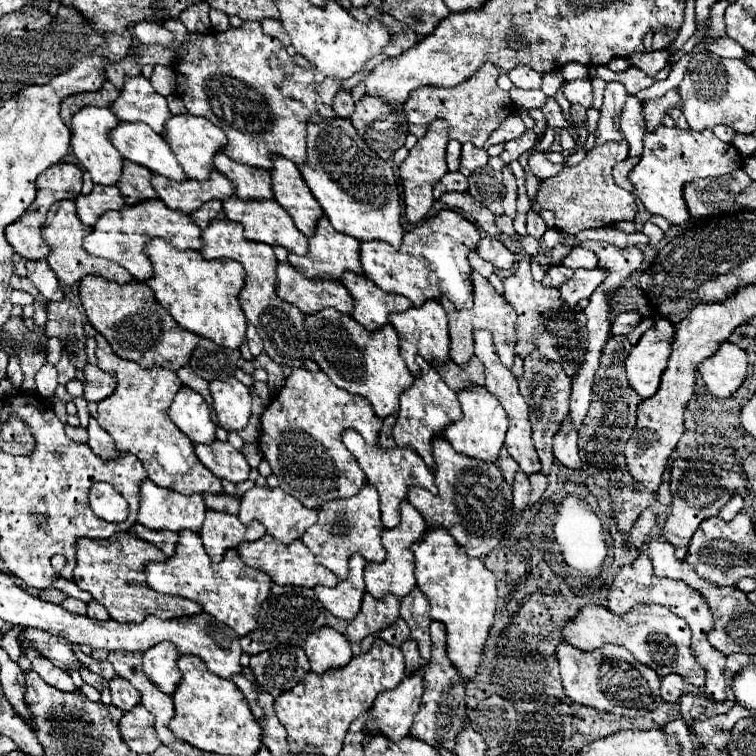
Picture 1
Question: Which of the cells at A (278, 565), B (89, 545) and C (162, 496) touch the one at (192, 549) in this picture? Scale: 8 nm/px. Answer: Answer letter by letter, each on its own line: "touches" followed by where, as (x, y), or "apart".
A: touches (253, 567)
B: touches (166, 593)
C: touches (188, 529)

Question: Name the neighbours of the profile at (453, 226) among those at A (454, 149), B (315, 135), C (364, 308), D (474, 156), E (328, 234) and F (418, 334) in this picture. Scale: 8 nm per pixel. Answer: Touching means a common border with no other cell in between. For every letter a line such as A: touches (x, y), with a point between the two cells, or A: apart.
A: apart
B: touches (387, 242)
C: touches (385, 291)
D: apart
E: touches (359, 257)
F: touches (424, 302)

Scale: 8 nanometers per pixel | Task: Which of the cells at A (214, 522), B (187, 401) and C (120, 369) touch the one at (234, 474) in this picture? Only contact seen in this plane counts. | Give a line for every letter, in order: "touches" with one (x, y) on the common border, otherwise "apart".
A: apart
B: touches (205, 443)
C: touches (205, 465)

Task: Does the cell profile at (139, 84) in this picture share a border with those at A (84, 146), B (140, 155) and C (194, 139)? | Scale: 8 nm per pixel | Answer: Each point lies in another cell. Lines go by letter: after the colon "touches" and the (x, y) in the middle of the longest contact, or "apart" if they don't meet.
A: touches (113, 113)
B: touches (144, 123)
C: touches (164, 124)

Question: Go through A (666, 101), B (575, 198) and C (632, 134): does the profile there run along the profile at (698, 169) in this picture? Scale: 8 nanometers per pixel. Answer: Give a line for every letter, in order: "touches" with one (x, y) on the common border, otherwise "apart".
A: touches (654, 128)
B: touches (637, 198)
C: touches (642, 144)

